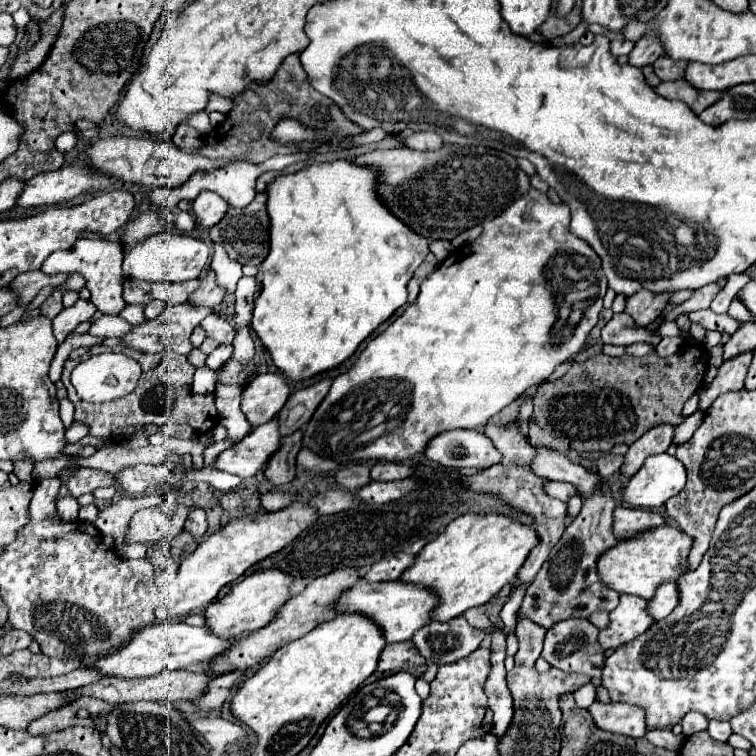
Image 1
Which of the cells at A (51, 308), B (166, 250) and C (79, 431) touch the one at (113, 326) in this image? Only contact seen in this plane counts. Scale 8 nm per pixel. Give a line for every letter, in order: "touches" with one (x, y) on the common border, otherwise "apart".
A: apart
B: apart
C: apart

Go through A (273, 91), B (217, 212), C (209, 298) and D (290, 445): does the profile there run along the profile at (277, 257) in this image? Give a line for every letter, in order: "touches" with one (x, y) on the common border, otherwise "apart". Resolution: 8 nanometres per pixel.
A: touches (303, 123)
B: apart
C: apart
D: apart

